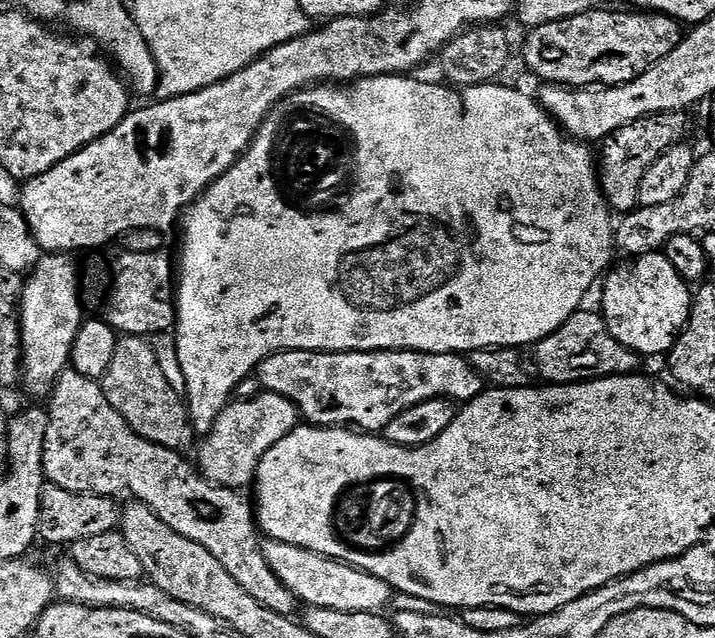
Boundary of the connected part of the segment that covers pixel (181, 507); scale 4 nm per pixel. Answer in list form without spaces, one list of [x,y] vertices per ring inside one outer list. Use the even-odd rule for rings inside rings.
[[[65,370],[56,379],[56,387],[47,401],[48,425],[46,426],[46,442],[44,443],[44,479],[47,483],[71,492],[88,492],[92,496],[132,496],[133,501],[150,506],[170,530],[182,534],[182,538],[190,538],[190,542],[198,542],[198,546],[206,546],[222,566],[230,573],[230,578],[246,590],[255,601],[262,606],[283,616],[295,615],[298,609],[296,596],[270,570],[270,562],[266,562],[262,547],[262,536],[258,531],[258,517],[254,504],[248,500],[243,491],[226,489],[204,479],[193,465],[188,465],[180,457],[181,453],[174,448],[158,446],[146,438],[142,438],[128,425],[126,418],[106,402],[103,387],[97,381],[86,378],[74,370]]]

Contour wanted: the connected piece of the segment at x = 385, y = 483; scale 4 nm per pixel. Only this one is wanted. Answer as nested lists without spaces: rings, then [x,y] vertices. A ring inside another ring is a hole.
[[[396,472],[344,484],[344,488],[336,492],[336,500],[332,500],[332,516],[328,516],[328,528],[332,528],[336,544],[348,548],[348,552],[356,552],[356,556],[392,556],[408,537],[407,531],[401,528],[400,532],[400,488],[402,481],[396,477]]]

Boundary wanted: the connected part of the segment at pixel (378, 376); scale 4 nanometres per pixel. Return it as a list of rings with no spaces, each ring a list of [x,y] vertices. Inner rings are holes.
[[[294,350],[293,352],[275,352],[272,356],[262,361],[258,369],[258,377],[260,376],[260,388],[265,392],[273,392],[282,395],[288,399],[297,408],[299,415],[303,417],[309,425],[317,428],[342,428],[351,426],[353,429],[369,434],[380,434],[386,426],[390,426],[390,422],[394,422],[394,418],[398,418],[398,414],[402,414],[402,410],[410,410],[410,406],[418,406],[418,402],[430,402],[434,398],[442,398],[443,400],[451,400],[453,402],[467,402],[473,400],[475,396],[479,396],[485,391],[486,380],[477,372],[471,359],[467,355],[458,352],[447,352],[446,354],[434,354],[433,352],[411,352],[410,350],[394,350],[393,352],[303,352],[302,350]]]

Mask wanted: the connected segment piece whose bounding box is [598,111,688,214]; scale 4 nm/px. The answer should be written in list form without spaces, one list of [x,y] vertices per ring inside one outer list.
[[[663,112],[646,116],[624,128],[620,128],[601,143],[602,154],[598,156],[598,179],[609,209],[618,214],[627,214],[639,205],[638,186],[646,170],[675,144],[681,143],[688,128],[687,115],[682,112]]]

